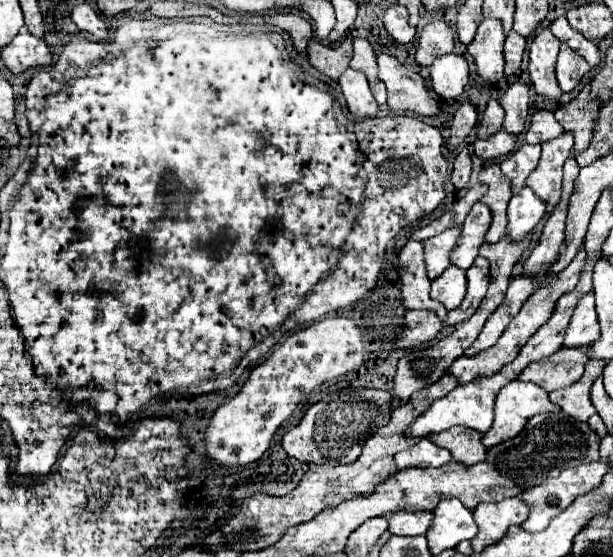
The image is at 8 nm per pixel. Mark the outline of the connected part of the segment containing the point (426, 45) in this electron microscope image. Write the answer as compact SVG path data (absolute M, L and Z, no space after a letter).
M442 20L430 22L424 26L424 30L418 36L416 62L420 66L430 66L434 58L448 54L452 50L454 50L454 34L450 26Z

